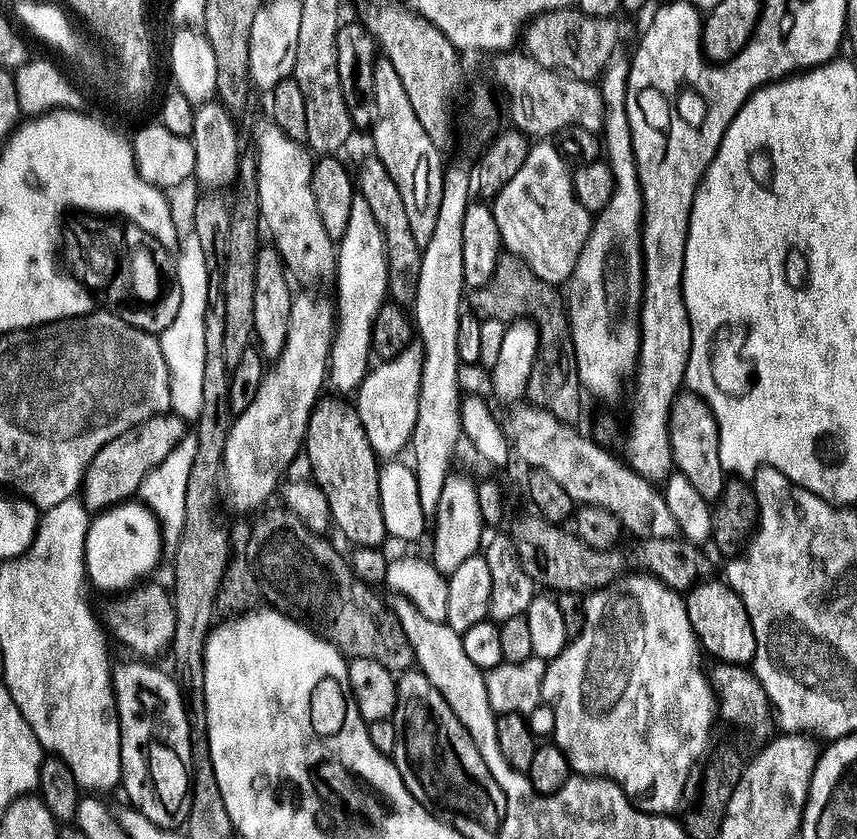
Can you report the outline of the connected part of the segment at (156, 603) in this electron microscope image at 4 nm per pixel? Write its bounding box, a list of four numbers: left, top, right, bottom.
[102,582,175,658]

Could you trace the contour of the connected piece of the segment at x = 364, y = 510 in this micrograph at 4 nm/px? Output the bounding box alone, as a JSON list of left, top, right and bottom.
[302,394,388,548]

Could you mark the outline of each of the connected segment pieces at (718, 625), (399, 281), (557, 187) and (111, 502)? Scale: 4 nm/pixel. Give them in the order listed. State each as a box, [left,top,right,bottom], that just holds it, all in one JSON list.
[[684,578,756,665],[356,154,422,306],[491,142,593,286],[82,414,186,513]]

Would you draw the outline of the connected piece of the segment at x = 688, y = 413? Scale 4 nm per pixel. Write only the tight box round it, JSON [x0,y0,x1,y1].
[668,391,726,502]

